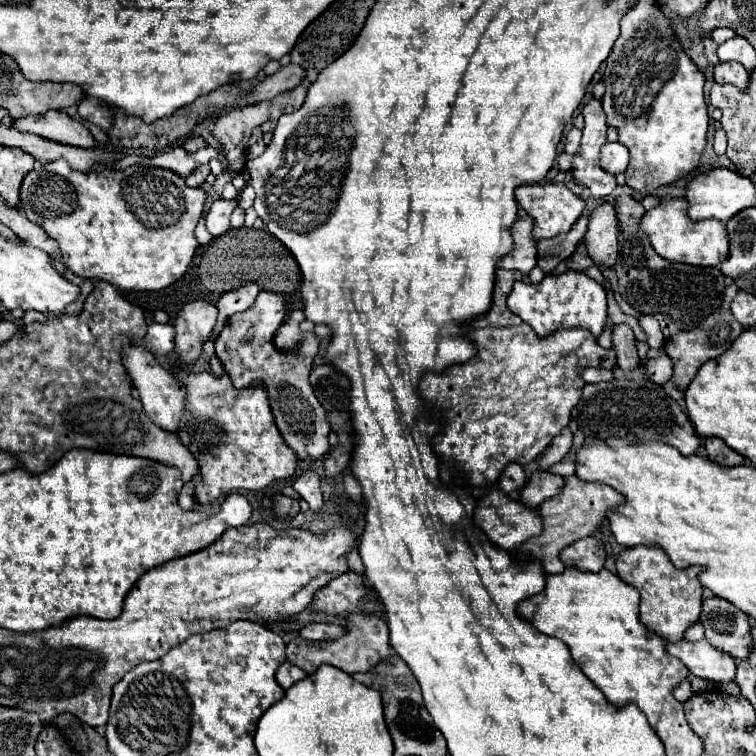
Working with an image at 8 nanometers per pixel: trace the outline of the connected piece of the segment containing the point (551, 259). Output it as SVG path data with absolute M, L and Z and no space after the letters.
M582 215L568 233L562 233L554 239L542 239L536 243L538 249L538 267L544 273L550 273L560 261L568 259L574 249L578 247L578 243L582 241L582 237L586 235L586 227L588 227L588 217Z

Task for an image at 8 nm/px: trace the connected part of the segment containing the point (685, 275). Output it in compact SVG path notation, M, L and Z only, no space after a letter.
M618 195L614 209L620 227L620 253L614 271L618 275L618 293L622 299L626 299L636 311L654 315L664 335L676 335L686 327L694 327L694 323L700 323L720 309L724 295L724 291L718 291L718 275L722 275L720 269L682 265L660 259L652 249L646 233L640 229L640 219L646 209L632 195Z

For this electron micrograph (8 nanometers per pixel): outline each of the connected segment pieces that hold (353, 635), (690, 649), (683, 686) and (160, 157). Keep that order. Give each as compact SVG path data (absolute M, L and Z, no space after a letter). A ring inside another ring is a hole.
M364 619L350 627L350 631L336 639L336 641L306 641L302 637L294 637L286 645L286 657L290 663L298 665L306 673L314 673L318 665L328 663L334 665L346 673L356 673L356 671L370 671L378 661L390 657L390 643L388 643L388 625L386 621L380 619Z
M680 639L678 643L668 643L666 649L670 655L678 657L692 675L700 679L714 683L734 681L736 675L734 659L724 651L712 647L706 639L698 643L686 643L684 639Z
M688 679L680 681L680 683L674 687L672 695L674 695L674 697L680 701L680 703L688 701L688 699L690 699L690 695L692 695L692 689L690 689L690 681L688 681Z
M182 147L168 149L168 151L158 153L154 157L144 157L142 159L142 165L168 169L168 171L174 171L176 175L180 175L180 177L188 177L188 173L196 169L196 163L194 163L192 155L186 153Z

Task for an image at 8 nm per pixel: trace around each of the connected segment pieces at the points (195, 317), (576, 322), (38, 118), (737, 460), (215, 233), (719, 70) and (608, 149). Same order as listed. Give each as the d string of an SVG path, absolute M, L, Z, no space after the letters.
M192 301L182 307L176 317L176 355L180 365L190 365L202 353L202 343L216 325L216 305L208 301Z
M566 271L558 277L546 275L542 283L514 283L512 293L508 295L508 309L528 323L538 337L556 333L558 329L576 329L582 327L594 337L600 337L606 325L606 291L600 283L590 279L580 271Z
M46 111L42 115L26 115L22 119L12 121L12 127L22 133L42 135L44 139L64 145L74 145L84 149L94 147L90 131L80 121L66 115L66 111Z
M708 437L704 439L704 447L708 451L708 457L720 465L732 467L732 465L742 465L744 457L738 455L736 451L732 451L730 447L726 447L726 443L722 443L722 439L716 437Z
M218 199L212 203L212 207L208 209L206 215L206 227L210 231L212 237L220 237L230 229L230 215L236 209L236 199L228 201L228 199Z
M728 61L728 63L716 63L714 65L714 81L720 85L736 85L738 89L746 89L748 81L750 81L750 73L736 61Z
M606 143L600 151L600 167L612 175L624 173L628 167L628 151L622 143Z

